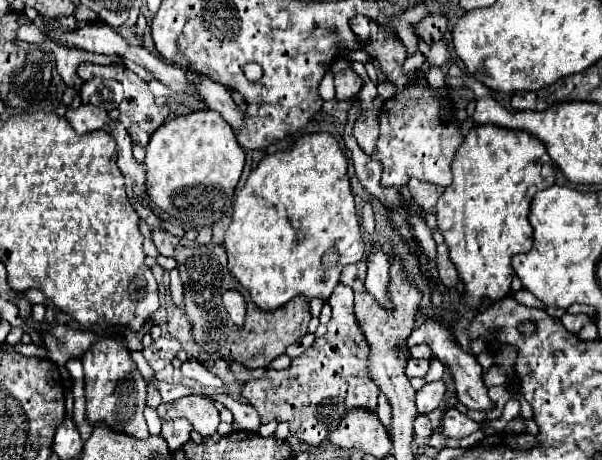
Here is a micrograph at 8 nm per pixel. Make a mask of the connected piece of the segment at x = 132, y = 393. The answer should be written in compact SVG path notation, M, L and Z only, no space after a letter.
M109 337L93 343L85 355L81 357L85 369L85 399L87 399L87 419L97 425L105 421L109 427L117 431L125 431L137 439L145 439L149 435L147 423L143 417L147 381L139 373L135 361L131 359L131 351L125 347L123 337Z

